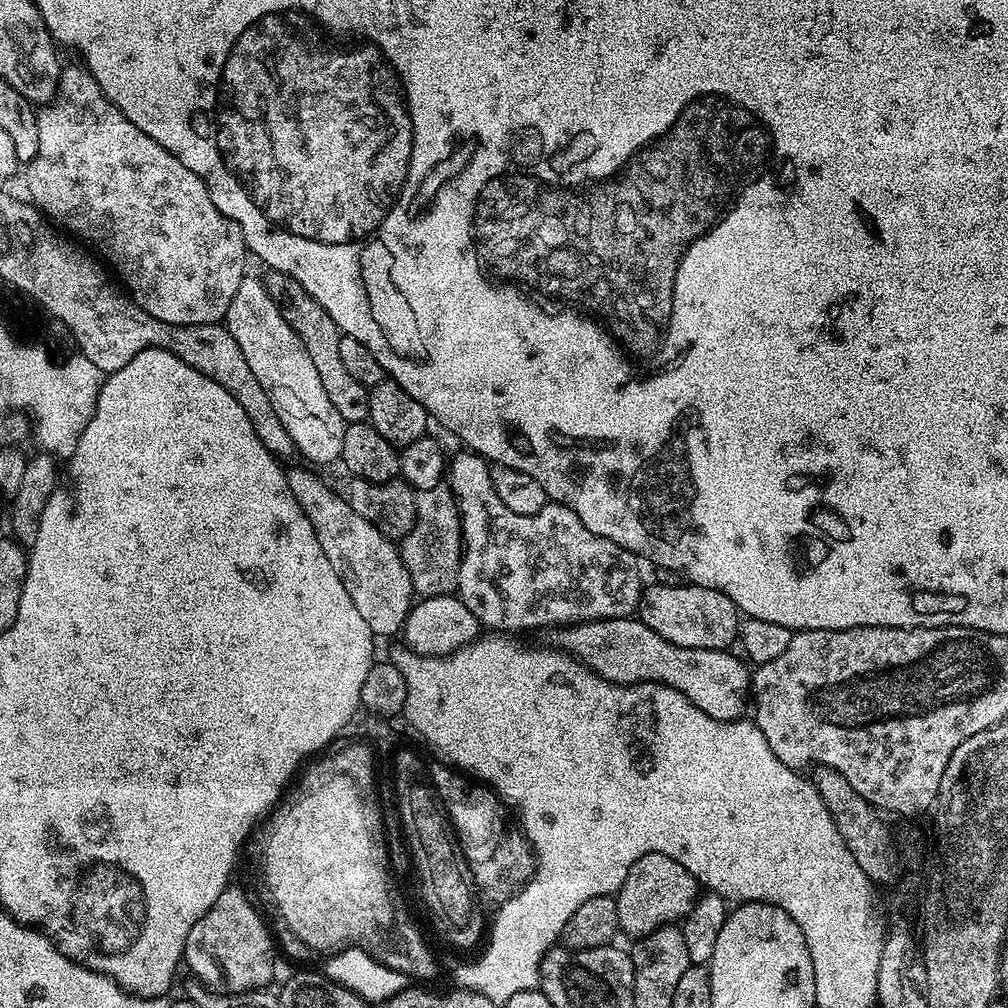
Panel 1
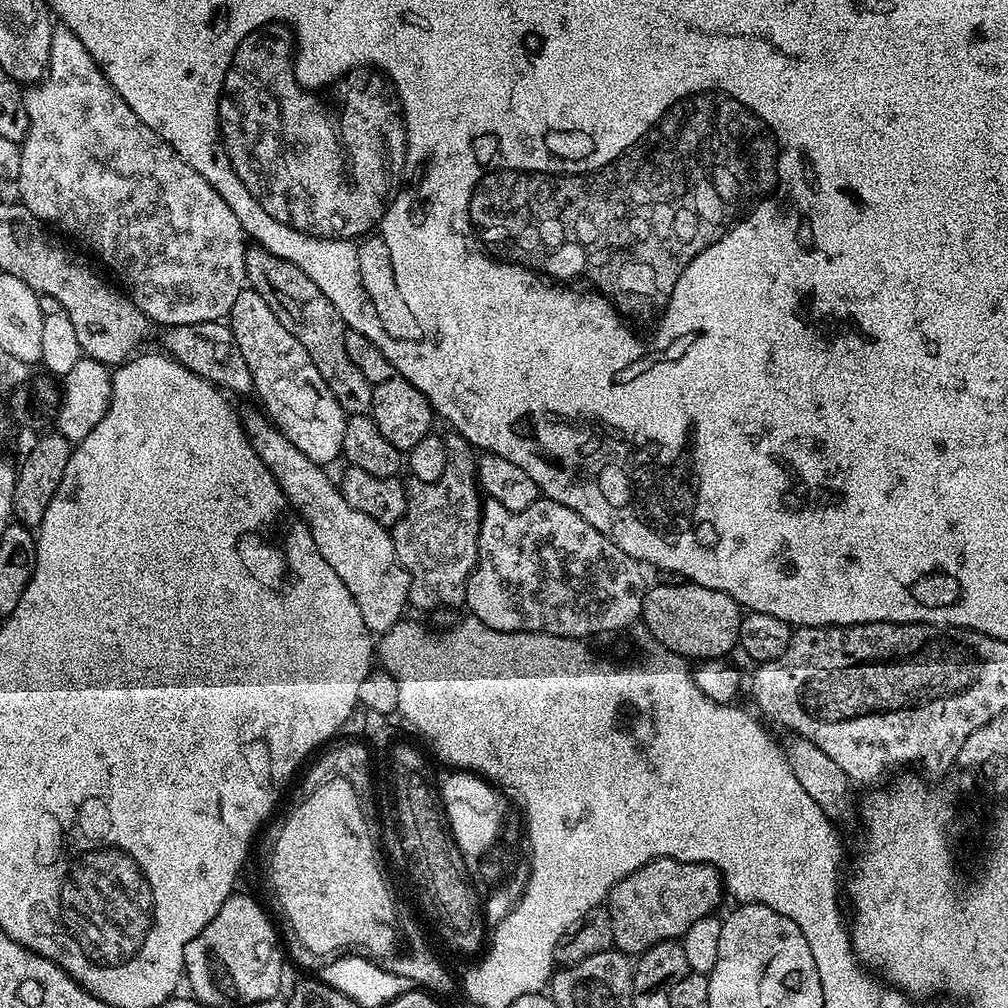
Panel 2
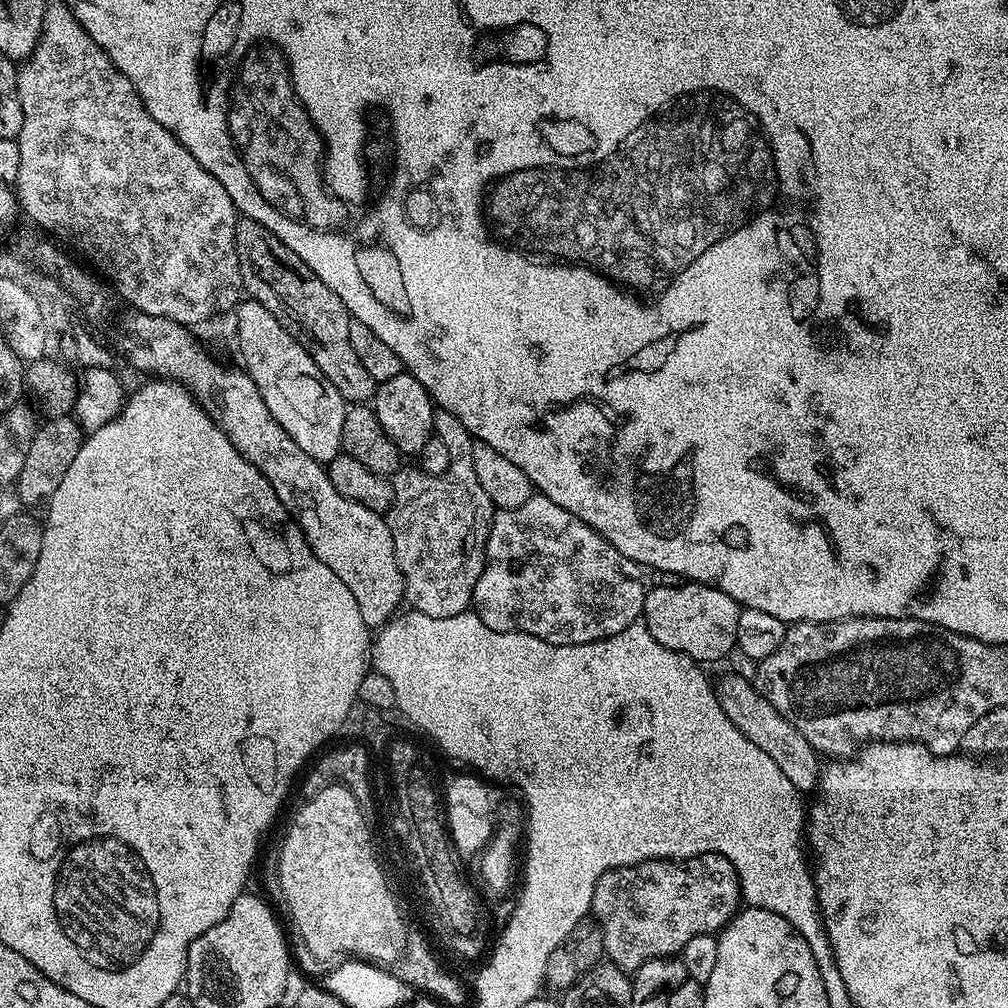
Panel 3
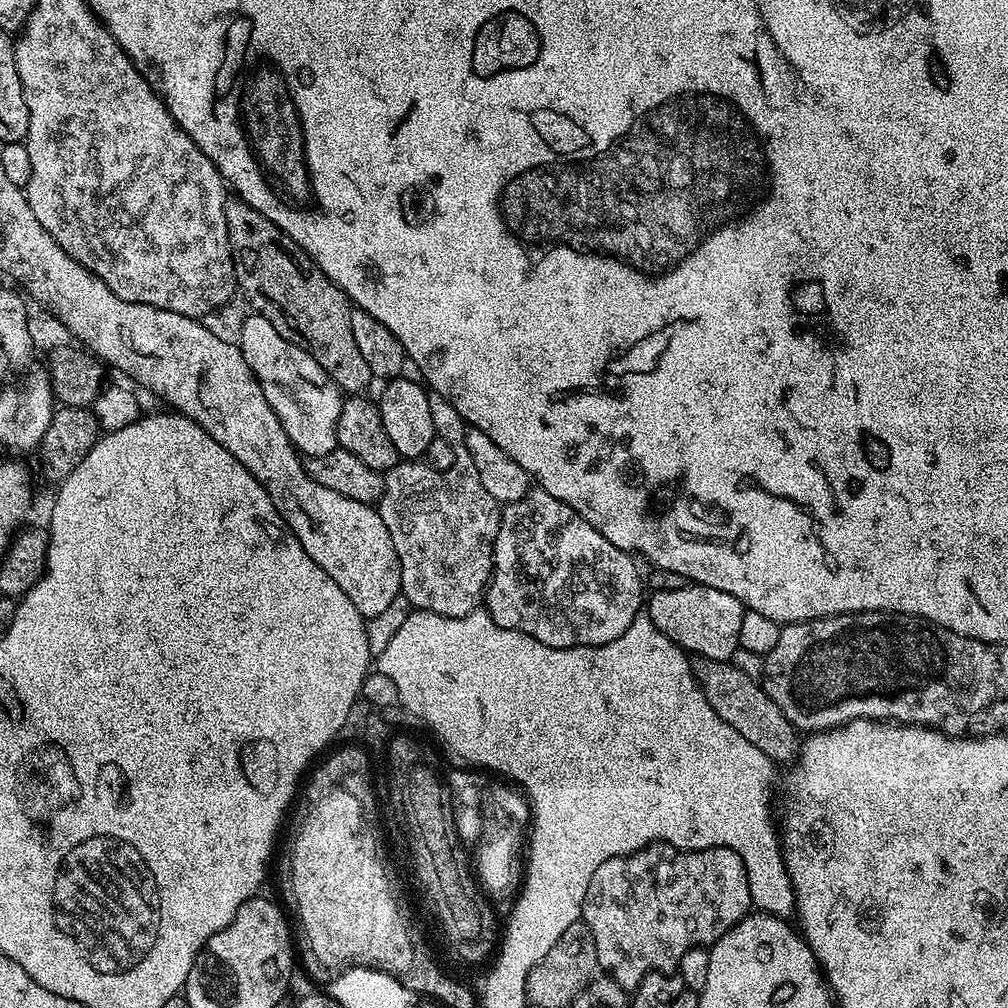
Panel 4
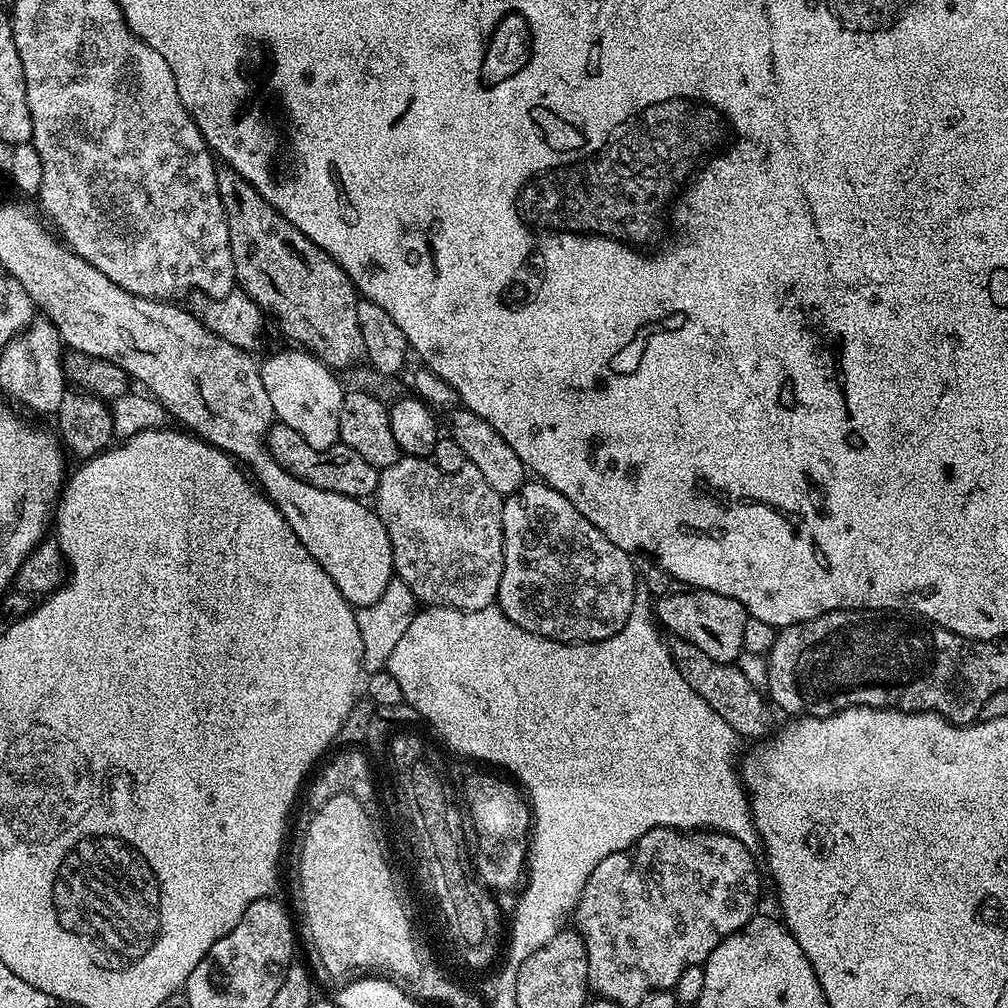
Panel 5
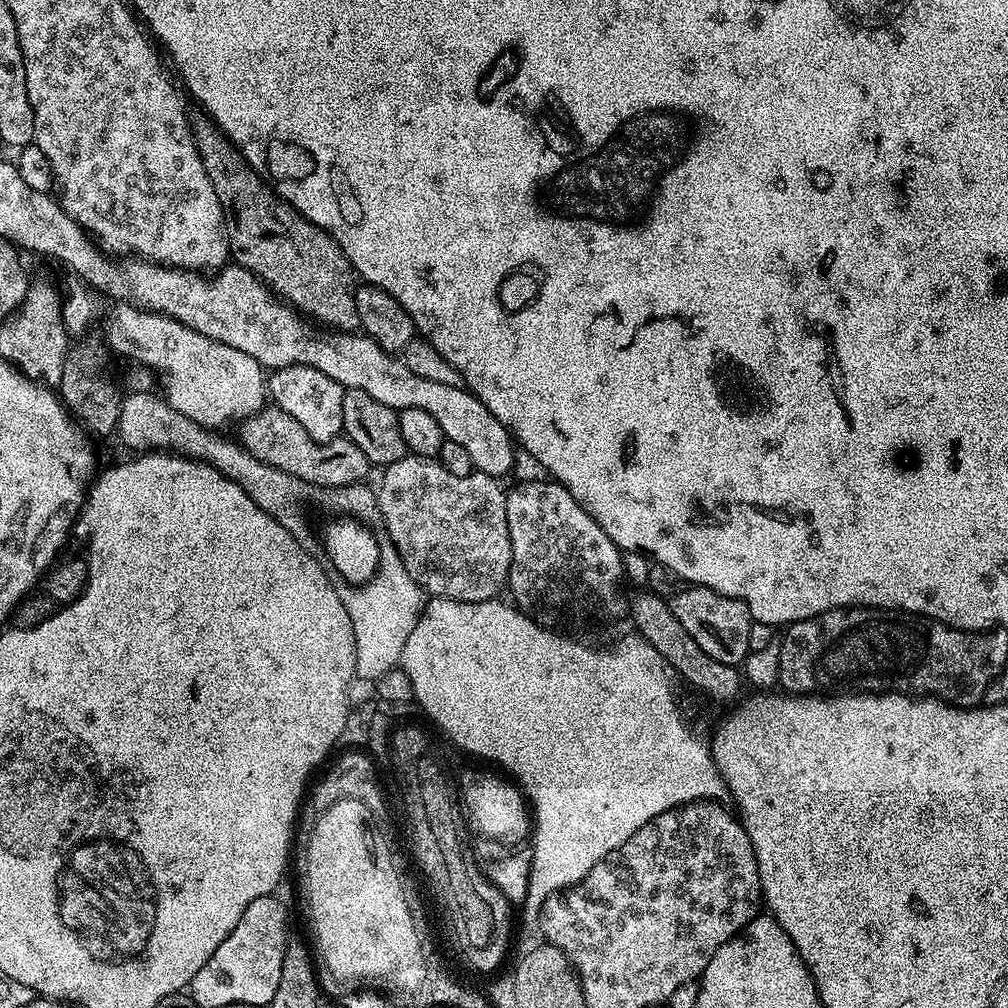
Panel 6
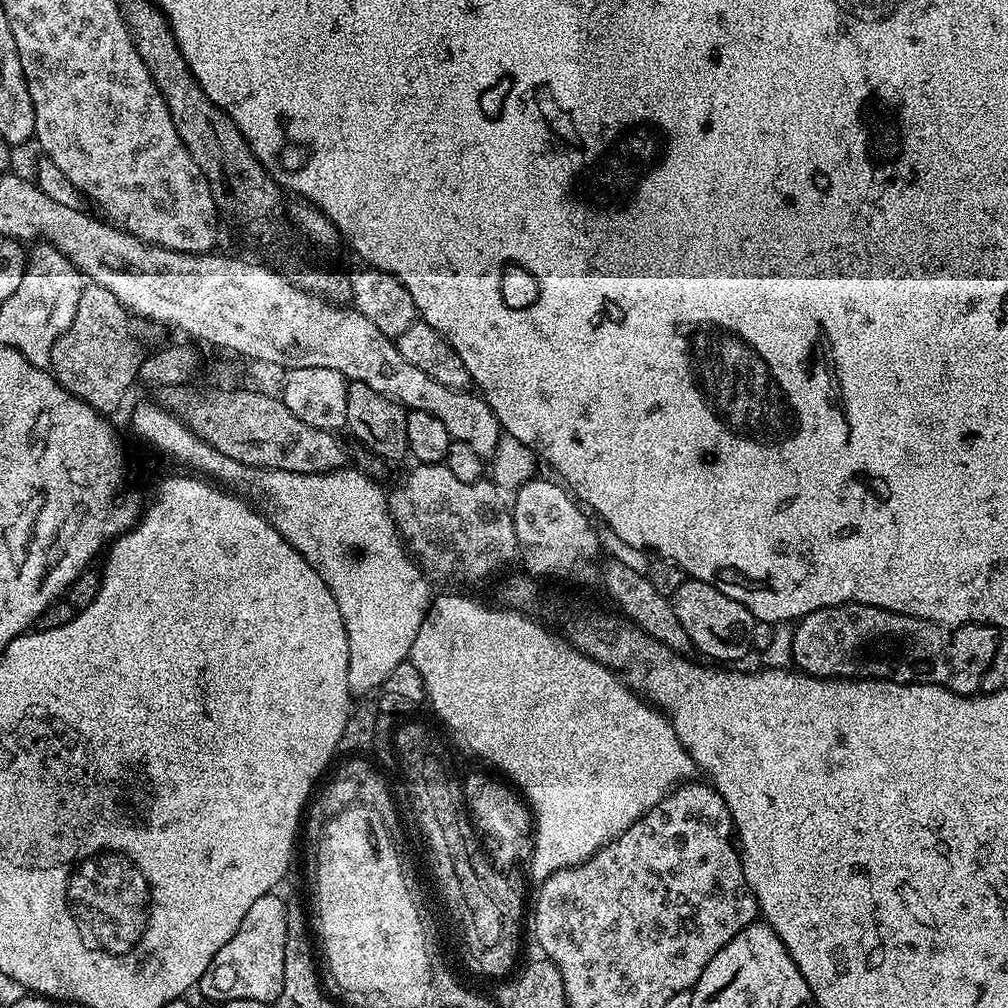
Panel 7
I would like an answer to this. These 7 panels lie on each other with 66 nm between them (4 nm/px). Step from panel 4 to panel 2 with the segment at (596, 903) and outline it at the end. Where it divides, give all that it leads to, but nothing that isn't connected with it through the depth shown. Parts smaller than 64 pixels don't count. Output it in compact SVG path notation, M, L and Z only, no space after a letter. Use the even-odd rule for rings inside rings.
M661 856L659 860L651 860L637 872L631 872L622 878L609 892L606 907L614 926L613 945L629 957L639 957L650 946L663 940L676 940L684 936L698 918L706 918L717 911L720 895L725 895L723 879L720 872L712 864L683 864L681 860L671 860Z

